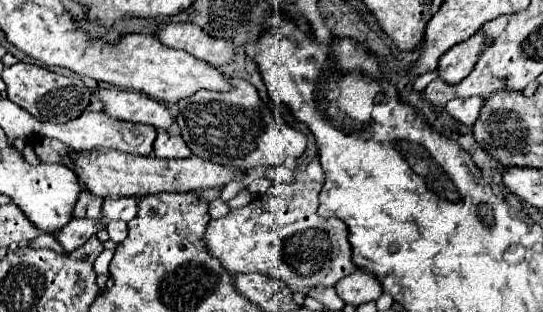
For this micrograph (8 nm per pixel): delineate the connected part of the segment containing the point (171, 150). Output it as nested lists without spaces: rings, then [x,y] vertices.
[[[159,134],[153,144],[153,154],[169,158],[173,154],[191,154],[187,144],[183,144],[181,136],[169,136],[169,134]]]

